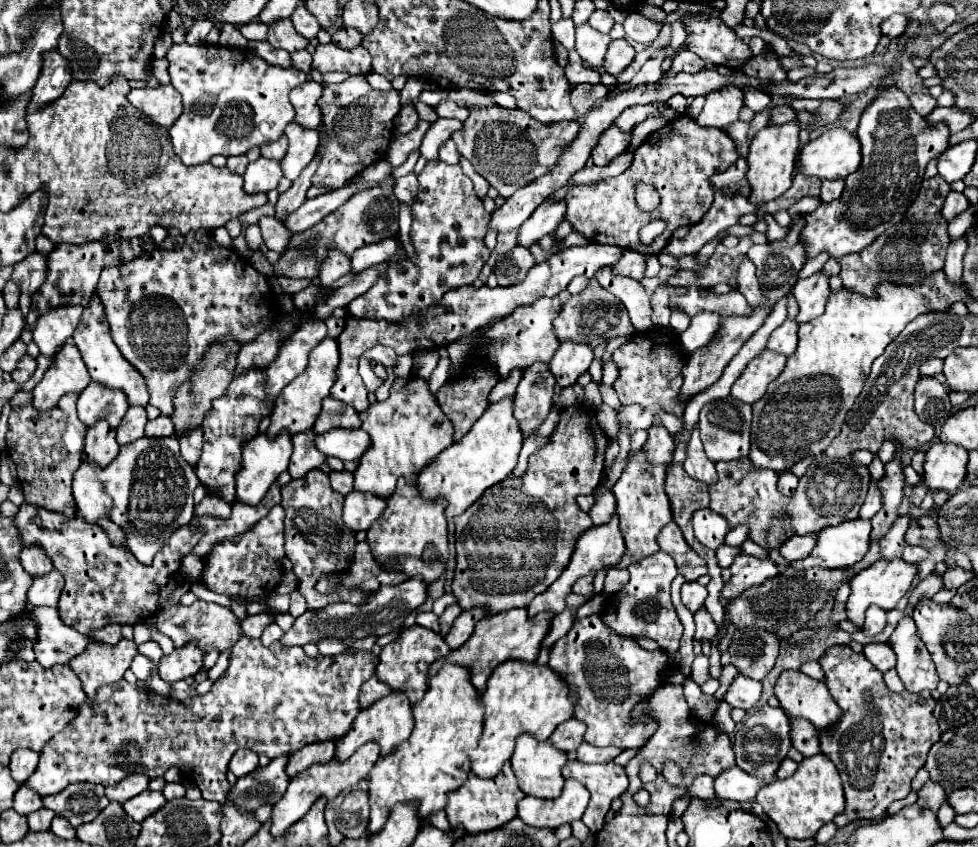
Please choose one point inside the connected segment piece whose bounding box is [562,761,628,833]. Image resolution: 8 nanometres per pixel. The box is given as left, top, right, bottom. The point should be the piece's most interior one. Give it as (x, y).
(606, 781)

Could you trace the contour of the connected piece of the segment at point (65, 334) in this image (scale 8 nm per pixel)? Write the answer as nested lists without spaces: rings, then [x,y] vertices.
[[[62,305],[40,315],[36,327],[32,329],[32,337],[34,343],[40,347],[40,353],[52,357],[72,337],[80,315],[80,305]]]

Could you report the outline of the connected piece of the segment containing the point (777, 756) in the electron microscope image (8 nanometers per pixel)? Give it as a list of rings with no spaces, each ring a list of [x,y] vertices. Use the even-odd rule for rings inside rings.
[[[764,705],[758,713],[750,715],[746,723],[736,731],[736,739],[734,739],[736,765],[766,785],[768,781],[774,779],[774,773],[778,771],[780,761],[786,757],[790,747],[792,747],[792,739],[790,739],[788,715],[780,707]]]

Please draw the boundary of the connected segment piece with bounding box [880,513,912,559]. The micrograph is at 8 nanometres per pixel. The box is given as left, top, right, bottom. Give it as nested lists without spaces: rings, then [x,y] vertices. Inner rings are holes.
[[[910,513],[906,515],[900,515],[898,521],[890,527],[890,531],[880,539],[880,555],[884,559],[896,559],[896,557],[902,557],[902,551],[904,551],[904,535],[908,531],[908,523],[910,523]]]

